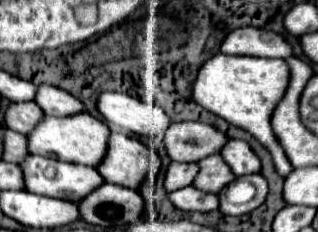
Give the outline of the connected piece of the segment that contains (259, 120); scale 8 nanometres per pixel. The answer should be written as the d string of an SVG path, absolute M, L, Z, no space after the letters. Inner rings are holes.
M218 53L210 57L198 71L192 83L192 99L206 111L222 117L230 125L236 125L250 135L254 135L270 153L274 169L278 175L288 175L292 171L280 143L270 129L270 115L288 87L288 65L282 59L264 57L234 57Z

